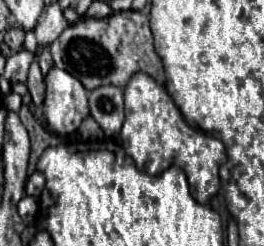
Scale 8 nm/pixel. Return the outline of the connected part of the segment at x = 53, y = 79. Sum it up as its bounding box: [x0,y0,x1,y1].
[44,67,88,135]

